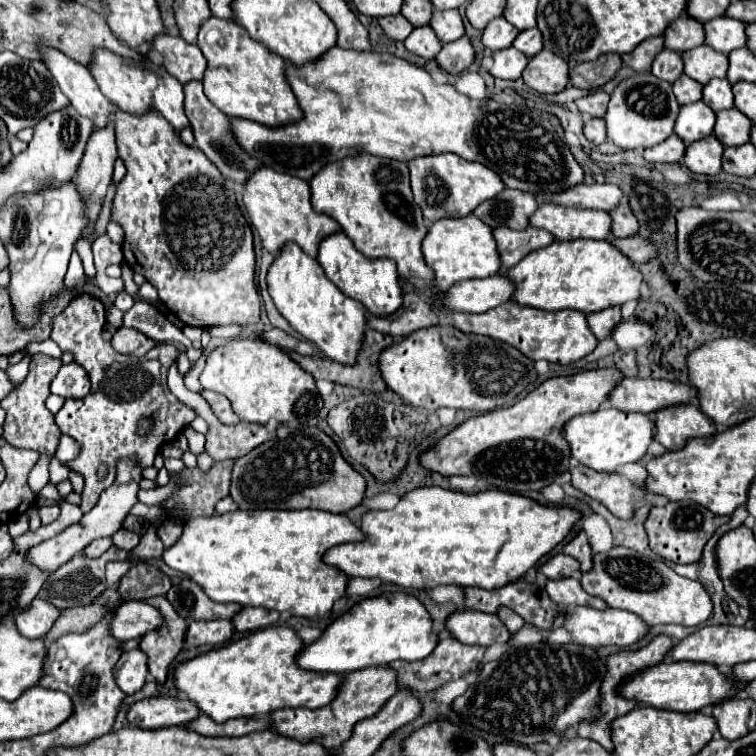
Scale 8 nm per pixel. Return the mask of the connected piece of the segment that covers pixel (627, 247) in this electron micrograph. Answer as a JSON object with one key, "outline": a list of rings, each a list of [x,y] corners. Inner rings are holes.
{"outline":[[[638,235],[632,239],[614,239],[612,243],[634,263],[648,263],[650,259],[658,257],[658,247],[652,241],[646,241]]]}

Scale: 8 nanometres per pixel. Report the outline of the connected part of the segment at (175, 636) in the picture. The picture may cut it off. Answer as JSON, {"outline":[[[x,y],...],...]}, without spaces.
{"outline":[[[164,597],[148,599],[148,603],[162,611],[166,625],[146,633],[140,639],[140,649],[148,655],[150,673],[158,679],[158,683],[166,683],[172,661],[184,649],[184,631],[188,629],[188,621],[184,621],[184,617],[180,617]]]}

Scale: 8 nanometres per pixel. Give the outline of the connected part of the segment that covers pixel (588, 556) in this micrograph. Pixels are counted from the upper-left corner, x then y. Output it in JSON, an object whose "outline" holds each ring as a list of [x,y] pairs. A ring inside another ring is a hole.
{"outline":[[[580,531],[566,547],[564,553],[574,557],[580,563],[580,571],[586,573],[586,569],[592,569],[592,549],[588,545],[588,539],[584,535],[584,531]]]}

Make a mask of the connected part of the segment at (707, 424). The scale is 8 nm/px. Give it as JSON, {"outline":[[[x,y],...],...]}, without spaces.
{"outline":[[[696,405],[660,409],[654,413],[654,423],[654,439],[662,443],[666,451],[680,451],[688,439],[710,437],[716,433],[716,425]]]}

